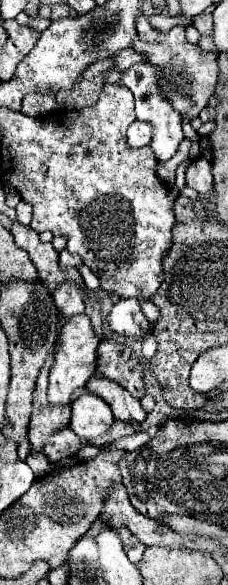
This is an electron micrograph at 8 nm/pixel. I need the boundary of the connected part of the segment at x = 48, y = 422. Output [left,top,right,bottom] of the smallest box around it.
[29,351,71,453]

